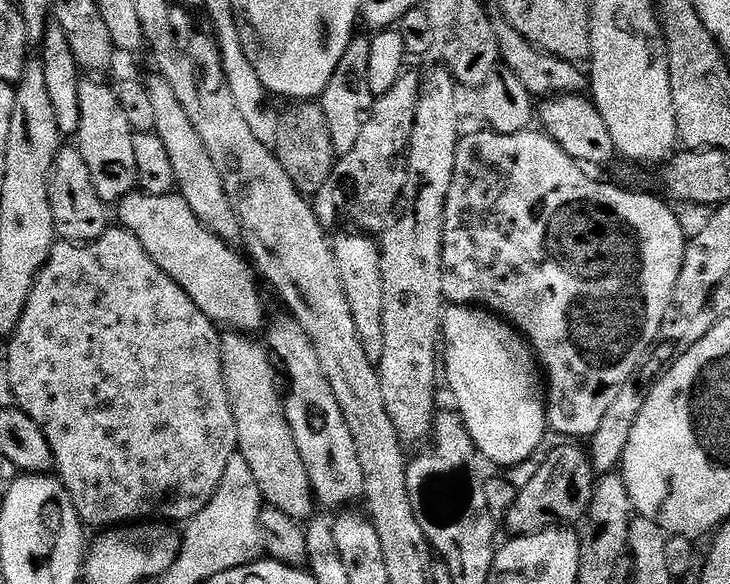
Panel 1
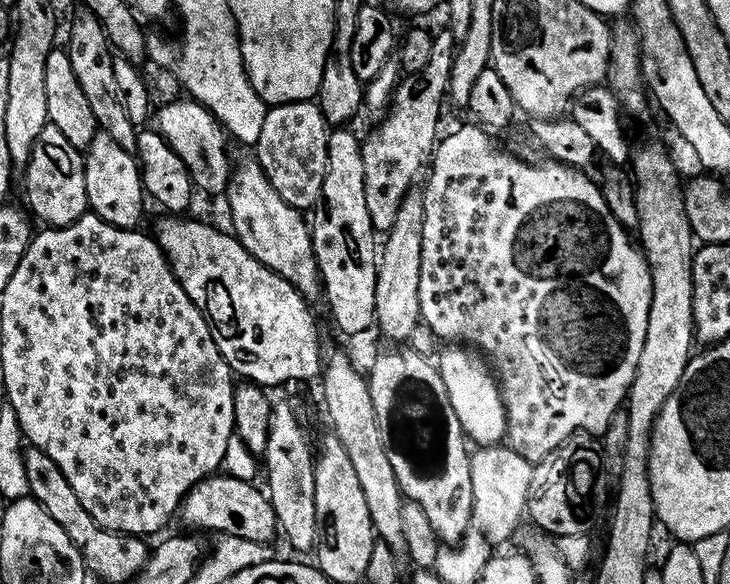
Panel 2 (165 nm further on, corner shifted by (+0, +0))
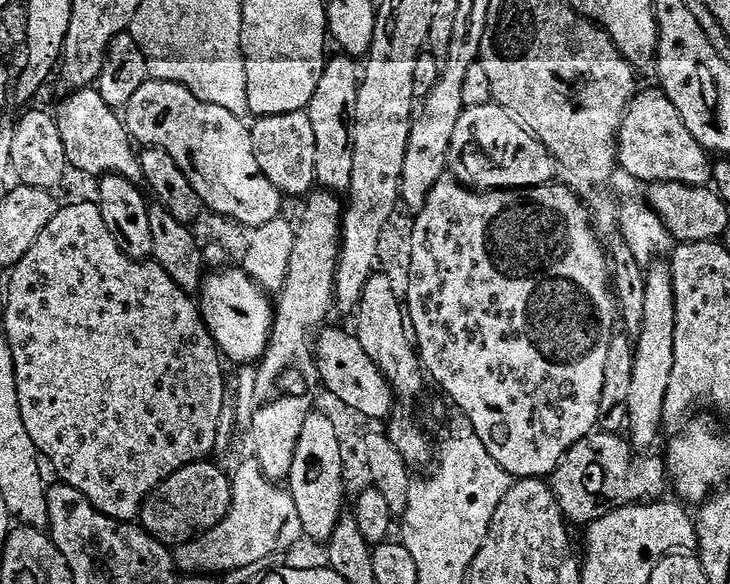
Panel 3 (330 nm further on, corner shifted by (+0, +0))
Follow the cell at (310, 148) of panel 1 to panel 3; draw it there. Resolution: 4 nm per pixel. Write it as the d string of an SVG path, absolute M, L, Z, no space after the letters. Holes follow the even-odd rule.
M307 111L261 116L255 123L250 131L262 174L266 174L285 197L307 197L318 184L318 142L314 140L314 126Z

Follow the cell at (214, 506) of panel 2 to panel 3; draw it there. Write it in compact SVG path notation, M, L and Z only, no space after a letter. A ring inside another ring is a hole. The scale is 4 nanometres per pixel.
M207 460L187 464L147 497L141 508L140 524L149 535L183 542L213 528L226 516L232 504L231 477L212 463Z

